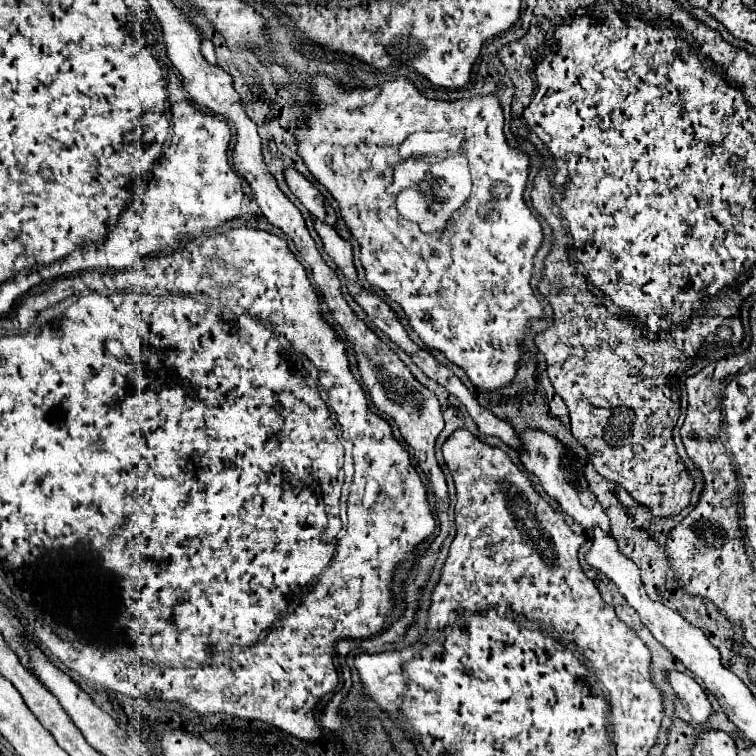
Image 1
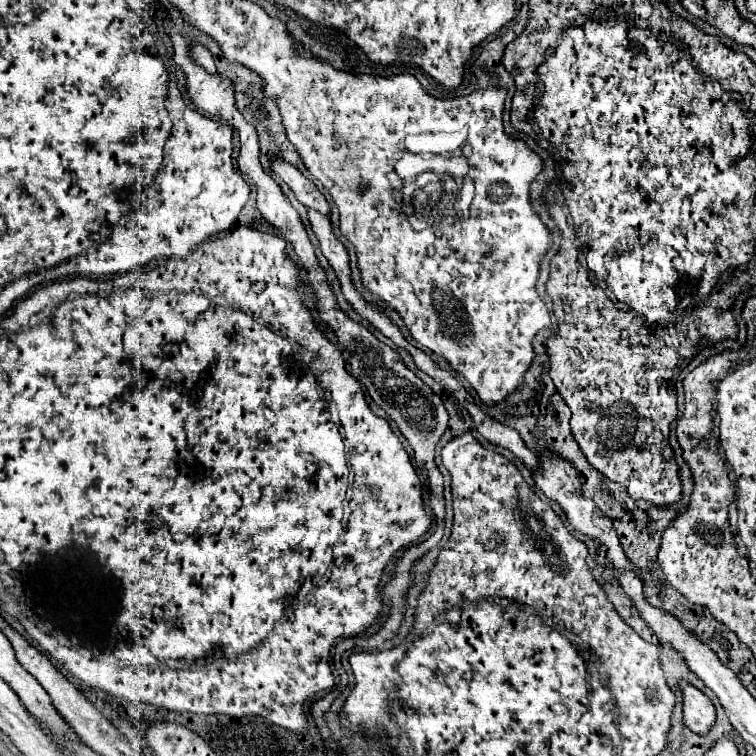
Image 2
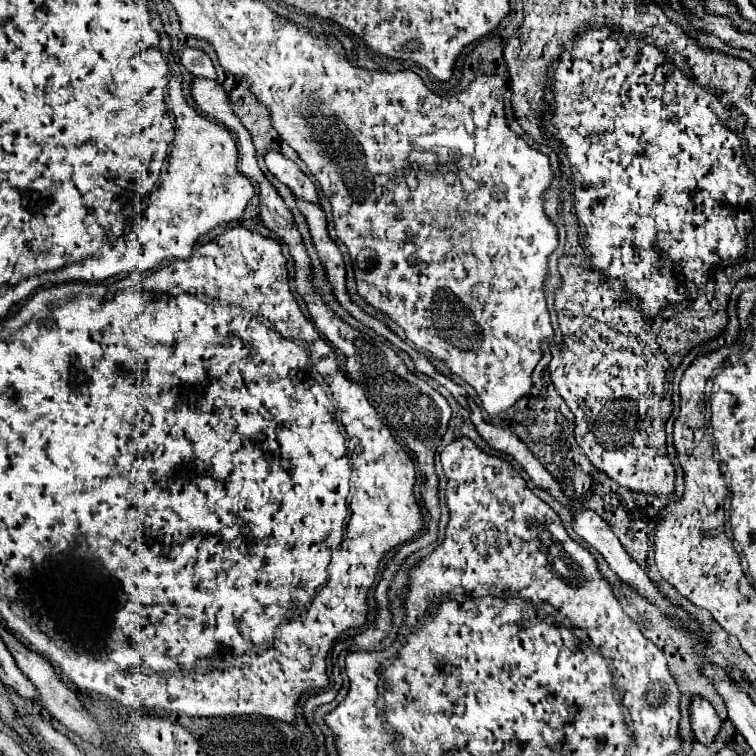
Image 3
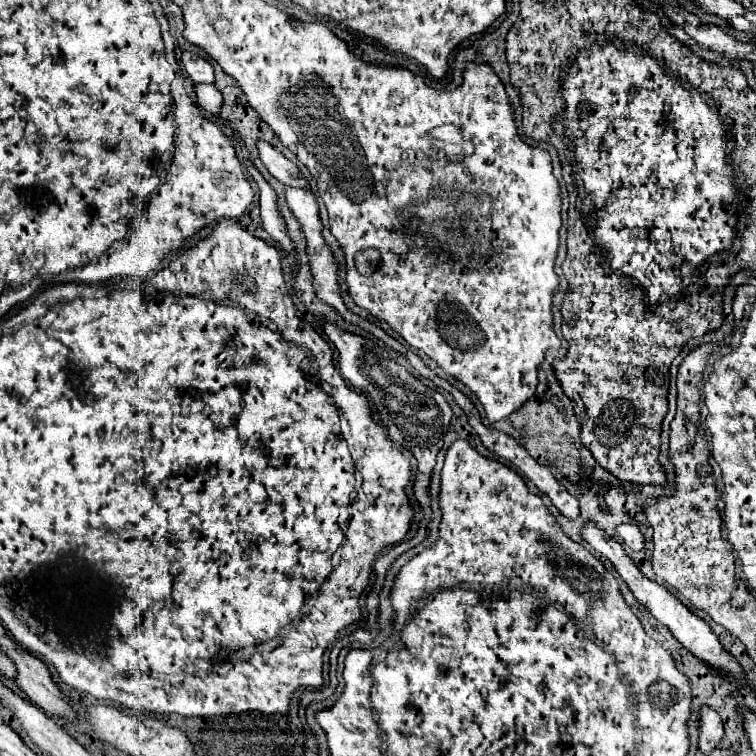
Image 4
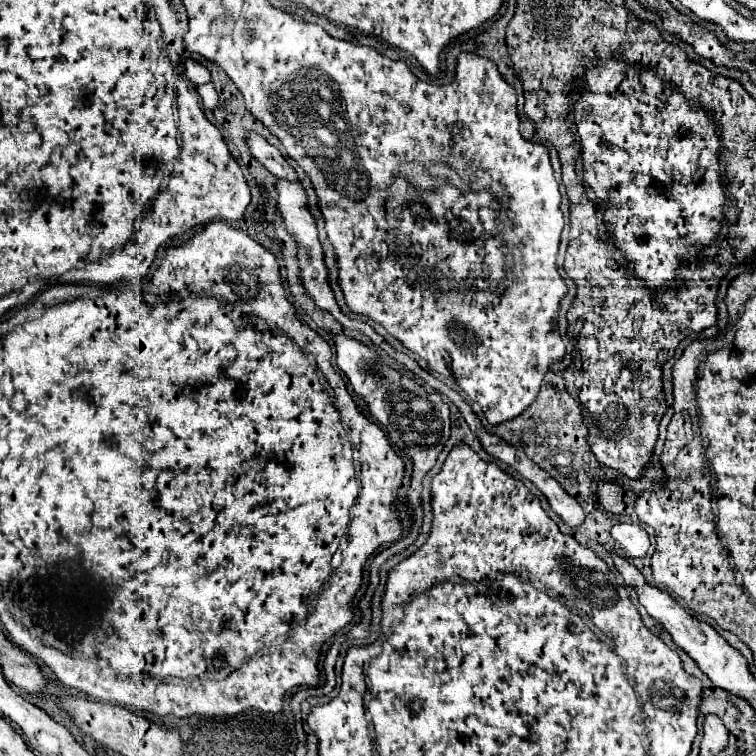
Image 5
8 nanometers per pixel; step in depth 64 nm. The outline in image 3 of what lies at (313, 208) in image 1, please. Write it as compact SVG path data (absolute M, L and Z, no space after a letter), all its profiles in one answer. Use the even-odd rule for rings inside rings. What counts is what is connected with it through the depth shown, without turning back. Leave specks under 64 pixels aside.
M272 150L272 152L266 152L264 162L266 162L270 174L274 174L280 182L284 182L294 192L296 198L308 200L312 204L320 204L316 186L312 184L312 180L292 160L288 160L280 152Z

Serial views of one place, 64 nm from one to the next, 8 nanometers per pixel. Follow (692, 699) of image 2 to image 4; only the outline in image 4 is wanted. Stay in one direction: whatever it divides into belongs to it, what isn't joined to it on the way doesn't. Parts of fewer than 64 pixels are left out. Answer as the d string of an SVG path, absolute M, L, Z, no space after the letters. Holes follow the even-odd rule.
M702 706L700 708L700 722L698 722L698 746L704 754L710 754L718 742L724 736L724 726L722 726L722 718L710 708L710 706Z

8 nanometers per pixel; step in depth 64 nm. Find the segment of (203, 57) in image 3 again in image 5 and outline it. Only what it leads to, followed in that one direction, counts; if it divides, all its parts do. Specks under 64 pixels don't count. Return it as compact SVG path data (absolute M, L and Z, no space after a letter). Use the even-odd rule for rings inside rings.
M190 56L184 60L184 70L186 70L186 76L188 76L196 86L210 82L210 70L208 70L204 64L200 64L198 60L190 58Z

